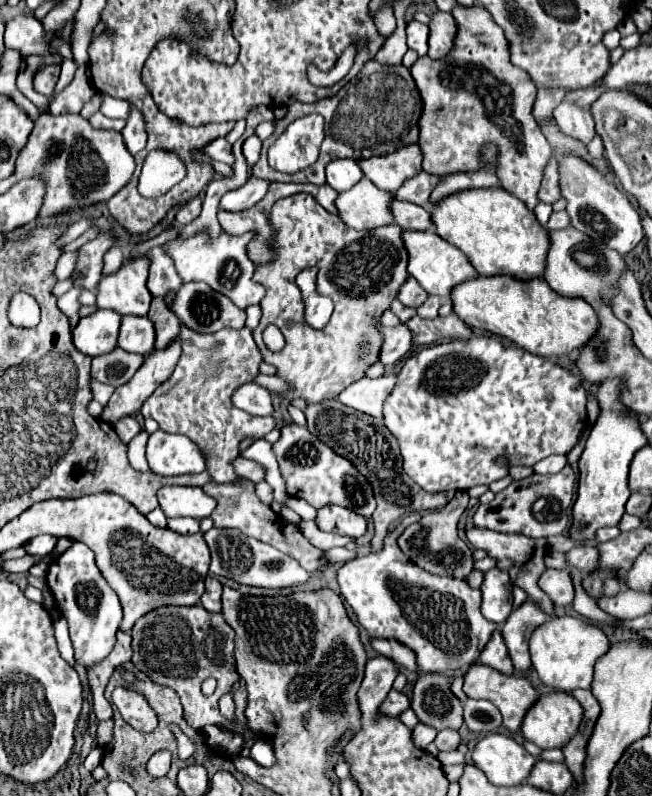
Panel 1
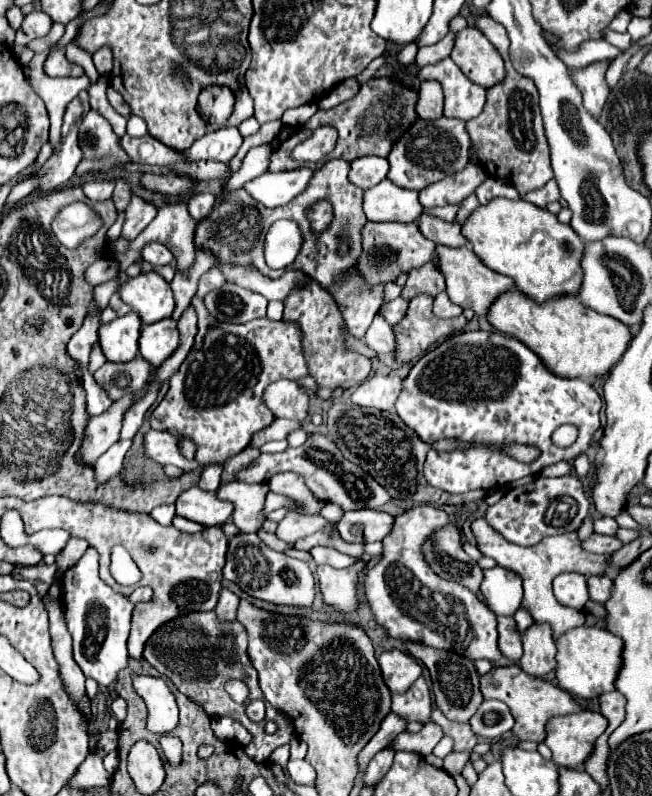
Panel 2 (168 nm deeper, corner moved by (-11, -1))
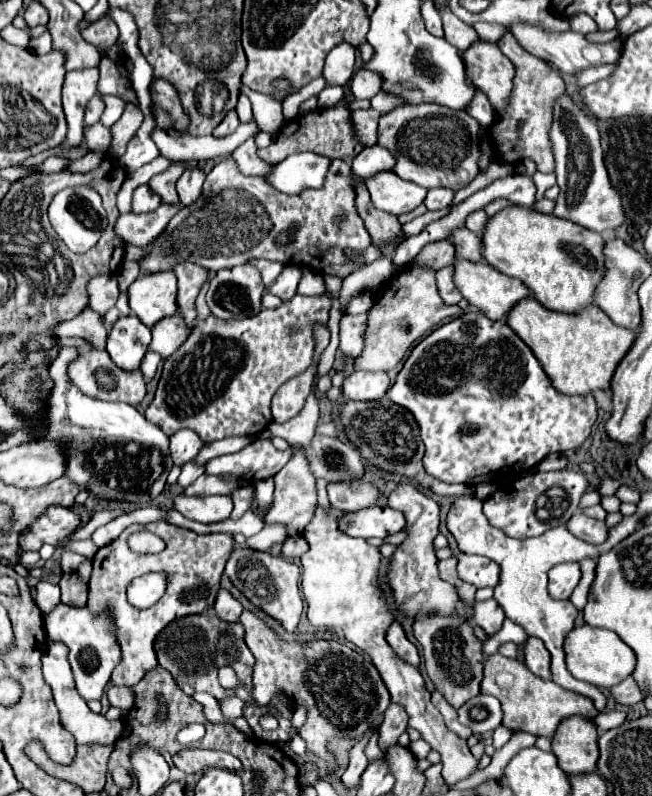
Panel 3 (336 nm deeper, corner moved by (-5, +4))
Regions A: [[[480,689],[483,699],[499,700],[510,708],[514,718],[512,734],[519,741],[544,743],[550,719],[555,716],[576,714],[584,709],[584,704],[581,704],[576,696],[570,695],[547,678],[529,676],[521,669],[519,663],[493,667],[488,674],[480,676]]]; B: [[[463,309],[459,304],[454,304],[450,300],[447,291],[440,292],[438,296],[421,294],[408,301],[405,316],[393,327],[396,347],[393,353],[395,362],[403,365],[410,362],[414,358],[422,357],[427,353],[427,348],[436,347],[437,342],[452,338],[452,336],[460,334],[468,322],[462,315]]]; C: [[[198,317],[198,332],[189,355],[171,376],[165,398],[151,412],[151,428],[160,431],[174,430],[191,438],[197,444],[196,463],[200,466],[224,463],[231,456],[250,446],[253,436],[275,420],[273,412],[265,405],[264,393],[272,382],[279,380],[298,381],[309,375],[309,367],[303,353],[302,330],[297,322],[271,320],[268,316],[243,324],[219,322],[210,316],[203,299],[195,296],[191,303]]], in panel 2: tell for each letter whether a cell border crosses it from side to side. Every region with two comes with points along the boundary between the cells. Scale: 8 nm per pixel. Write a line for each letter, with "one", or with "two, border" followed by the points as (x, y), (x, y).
A: one
B: two, border (435, 297), (431, 309), (435, 315), (441, 318), (461, 315)
C: one

